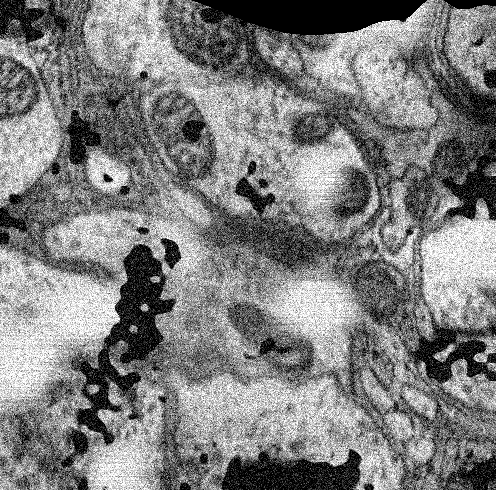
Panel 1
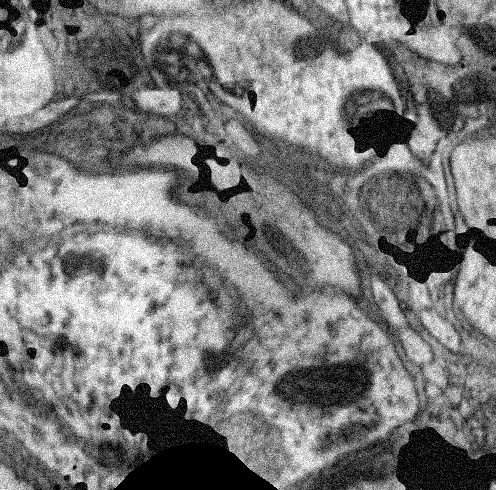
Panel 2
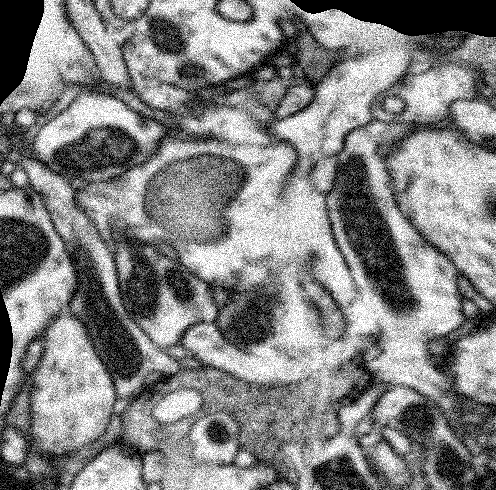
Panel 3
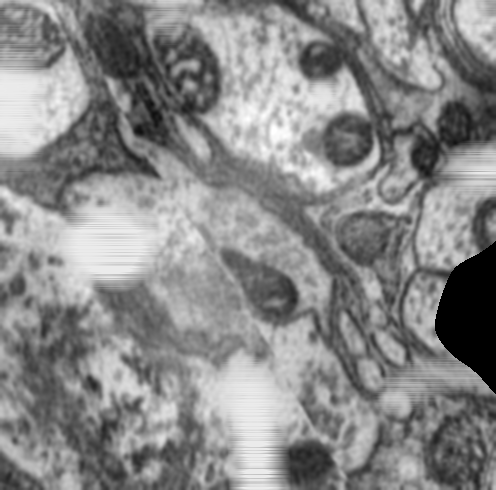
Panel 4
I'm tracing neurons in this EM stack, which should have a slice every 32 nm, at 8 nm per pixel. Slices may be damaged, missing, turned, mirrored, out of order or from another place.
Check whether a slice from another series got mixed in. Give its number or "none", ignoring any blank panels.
3

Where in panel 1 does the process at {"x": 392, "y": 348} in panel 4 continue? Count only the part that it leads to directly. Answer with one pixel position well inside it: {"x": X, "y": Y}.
{"x": 423, "y": 404}

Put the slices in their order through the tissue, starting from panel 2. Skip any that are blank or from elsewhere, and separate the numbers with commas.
2, 1, 4

